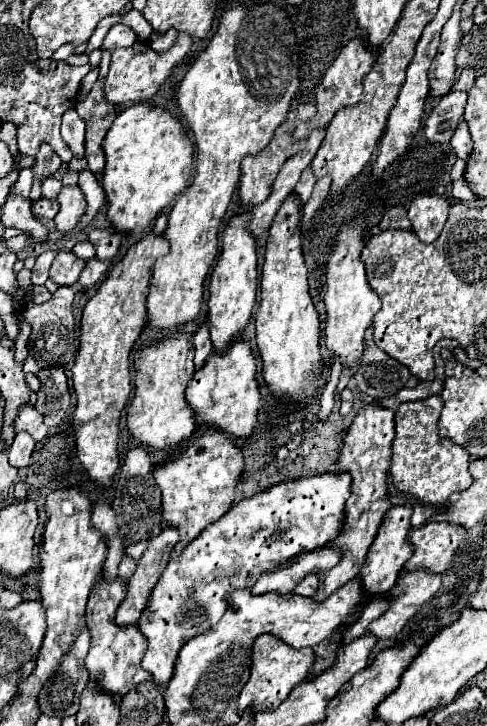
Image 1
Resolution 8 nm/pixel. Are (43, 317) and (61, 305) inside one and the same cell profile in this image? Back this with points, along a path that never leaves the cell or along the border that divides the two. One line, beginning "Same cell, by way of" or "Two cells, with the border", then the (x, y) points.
Same cell, by way of (51, 307)

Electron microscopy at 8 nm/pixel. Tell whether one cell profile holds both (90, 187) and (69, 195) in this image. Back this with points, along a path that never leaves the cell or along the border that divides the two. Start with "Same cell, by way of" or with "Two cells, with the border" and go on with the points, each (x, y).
Two cells, with the border (70, 236), (72, 230), (79, 224), (83, 215), (87, 212), (86, 197), (81, 187), (77, 185)

